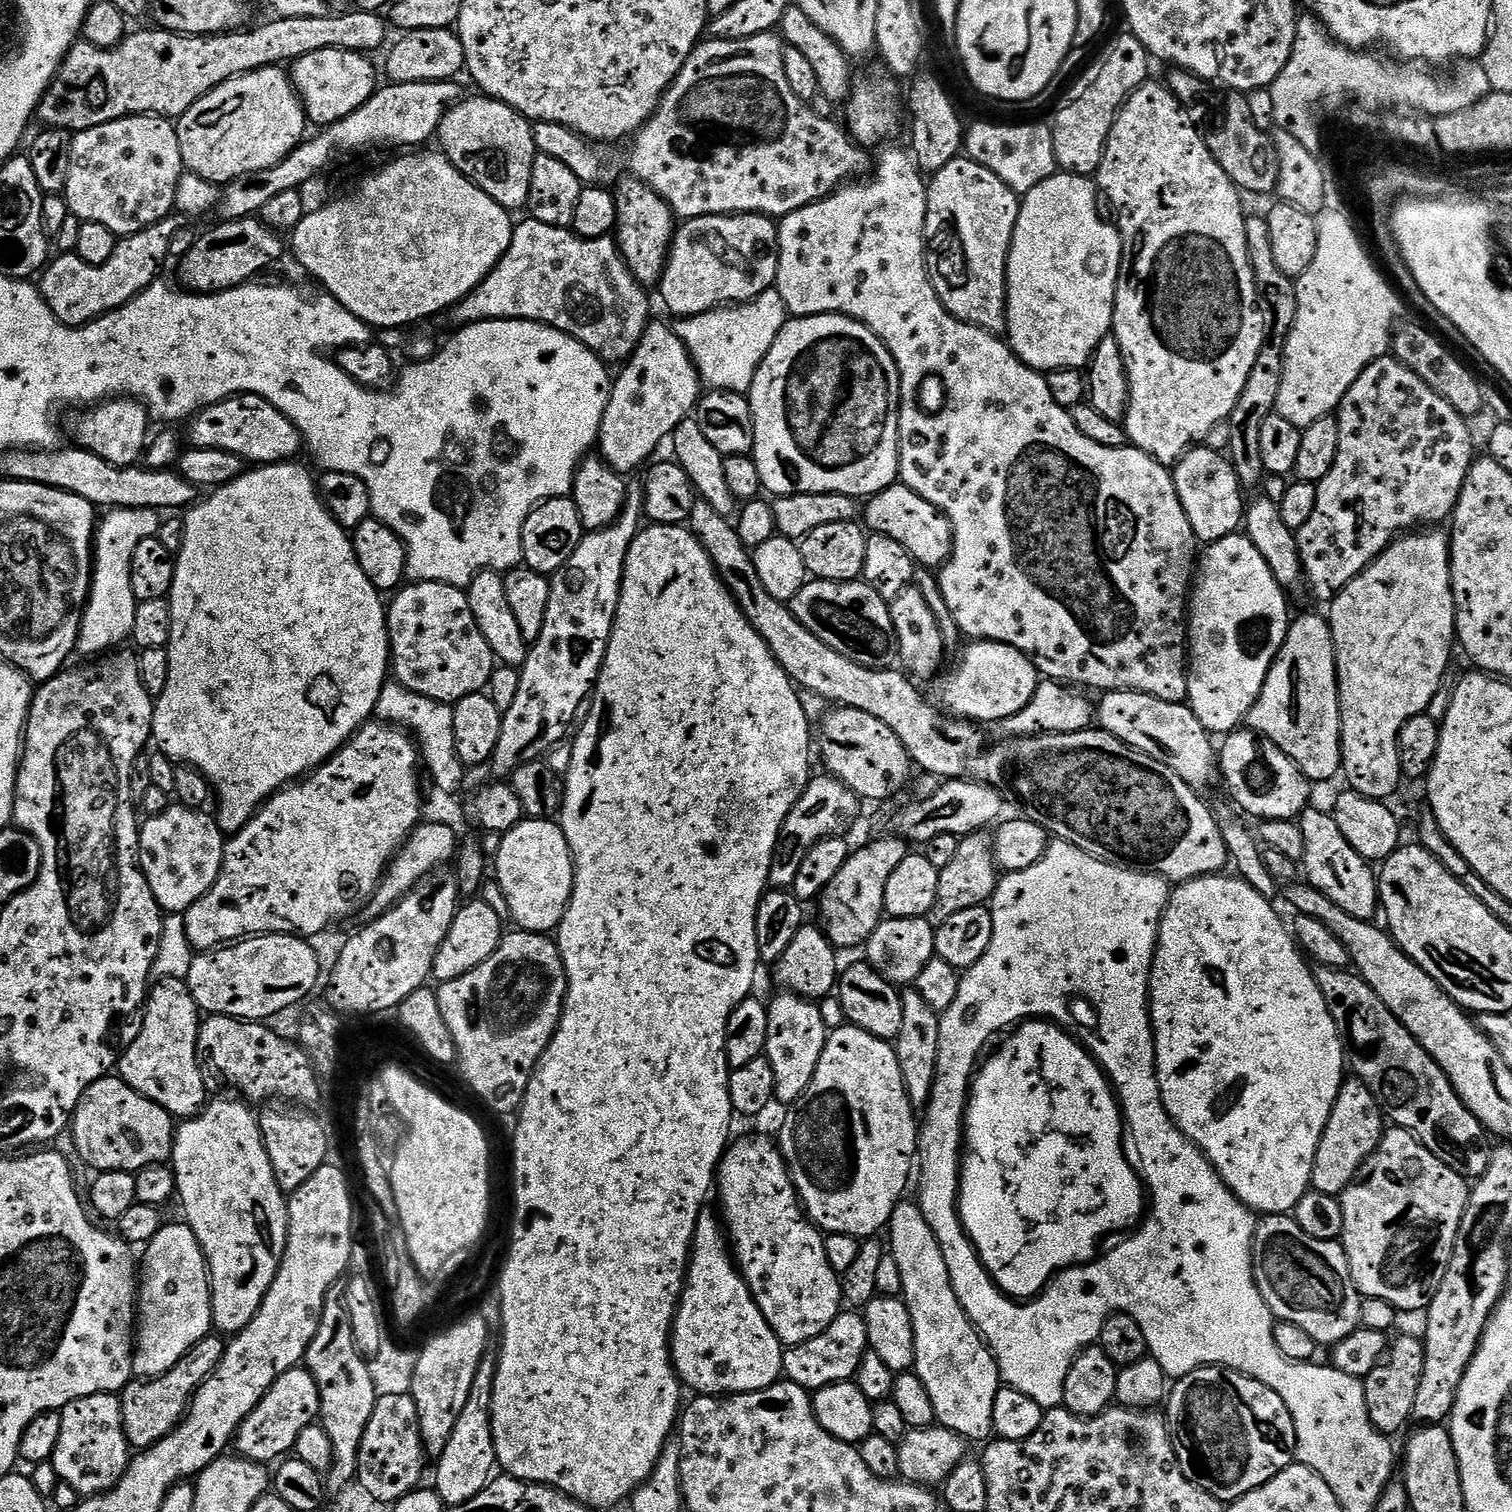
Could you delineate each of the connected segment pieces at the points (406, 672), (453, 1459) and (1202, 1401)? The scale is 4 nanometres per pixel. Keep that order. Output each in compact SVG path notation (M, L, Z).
M421 580L419 582L409 583L407 586L401 587L395 593L387 605L386 611L388 614L388 641L392 644L392 659L390 661L390 672L394 677L395 683L401 684L404 688L410 690L419 696L425 696L431 700L437 700L443 704L452 706L456 701L466 698L475 692L484 692L488 687L488 680L492 676L492 669L494 667L494 657L490 646L486 642L486 638L482 636L482 630L478 628L478 622L474 618L474 614L470 610L470 602L468 601L468 593L465 589L456 588L452 584L443 584L442 582L426 582Z
M485 1354L480 1359L478 1374L474 1374L474 1386L470 1386L470 1396L458 1418L454 1432L445 1450L437 1457L435 1491L445 1505L459 1506L474 1498L488 1485L497 1471L496 1451L492 1437L492 1399L494 1398L494 1378L496 1377L497 1357Z
M1205 1366L1179 1377L1171 1385L1167 1408L1168 1431L1180 1469L1188 1480L1193 1480L1203 1492L1209 1492L1214 1498L1225 1502L1240 1500L1294 1463L1296 1431L1286 1402L1282 1402L1282 1398L1278 1398L1270 1386L1233 1368Z

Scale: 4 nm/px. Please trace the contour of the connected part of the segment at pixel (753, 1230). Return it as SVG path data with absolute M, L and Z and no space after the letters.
M748 1136L745 1140L738 1141L737 1144L735 1141L728 1151L725 1152L724 1159L720 1162L718 1169L718 1192L719 1188L721 1208L719 1211L722 1213L722 1223L730 1241L731 1255L736 1261L736 1267L740 1269L740 1275L744 1277L744 1281L748 1284L748 1289L752 1291L754 1302L762 1310L766 1322L772 1327L776 1337L780 1339L781 1345L805 1344L810 1342L810 1338L818 1338L818 1334L822 1334L822 1330L826 1330L826 1326L830 1326L830 1322L834 1322L834 1318L840 1315L842 1311L841 1277L830 1266L830 1258L826 1254L826 1246L824 1245L826 1239L825 1233L821 1232L808 1219L804 1206L800 1203L800 1195L796 1193L796 1188L792 1184L789 1161L786 1159L785 1153L781 1152L779 1143L773 1137L771 1140L768 1136Z

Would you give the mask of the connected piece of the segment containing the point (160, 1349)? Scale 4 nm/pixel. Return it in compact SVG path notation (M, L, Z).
M165 1223L143 1249L142 1267L138 1272L138 1327L134 1337L132 1371L137 1377L151 1378L166 1374L203 1336L213 1331L212 1289L208 1261L200 1243L187 1223Z

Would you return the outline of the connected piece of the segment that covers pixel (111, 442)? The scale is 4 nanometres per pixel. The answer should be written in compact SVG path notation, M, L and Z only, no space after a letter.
M109 398L81 412L84 413L76 424L75 440L79 447L98 454L98 458L119 468L131 468L141 463L150 440L150 435L148 436L150 413L139 399Z

